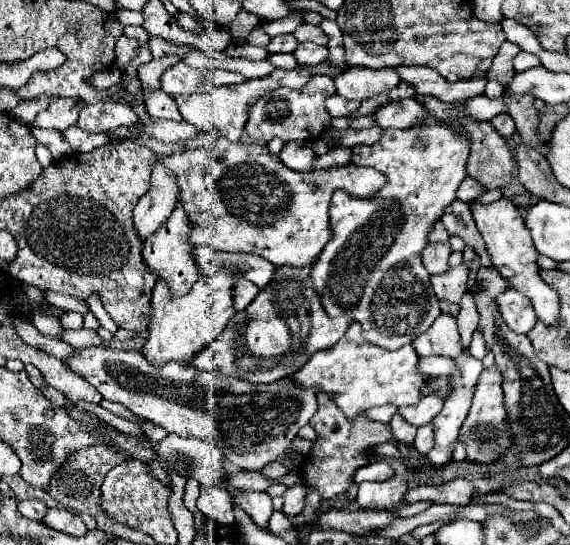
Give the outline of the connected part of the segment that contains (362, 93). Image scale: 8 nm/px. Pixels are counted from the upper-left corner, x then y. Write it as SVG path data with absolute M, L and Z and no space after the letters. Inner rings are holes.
M349 67L343 75L335 77L337 95L353 101L365 101L381 93L389 93L399 85L395 69L367 69L367 67Z

